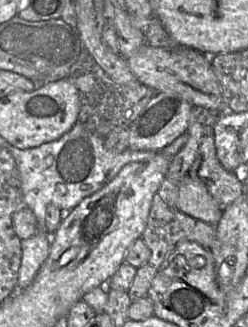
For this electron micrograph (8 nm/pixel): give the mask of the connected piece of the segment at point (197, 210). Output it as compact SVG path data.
M187 175L178 185L179 195L176 208L197 220L217 225L223 215L206 186Z

